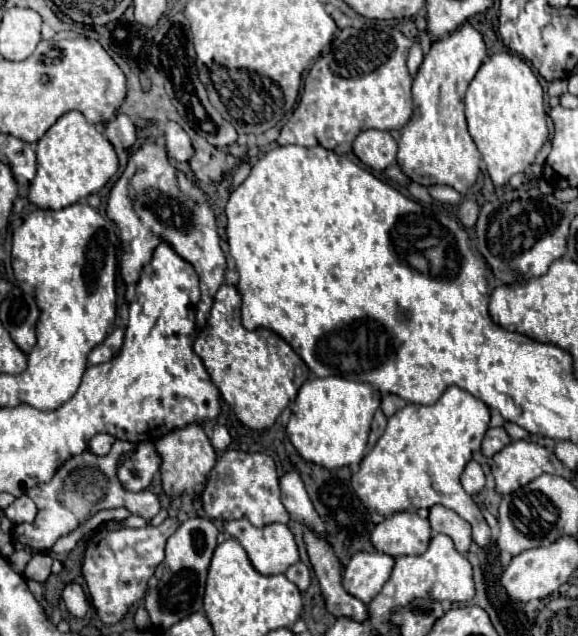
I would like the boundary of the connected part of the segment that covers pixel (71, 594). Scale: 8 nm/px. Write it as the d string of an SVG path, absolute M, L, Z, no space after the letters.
M69 583L69 585L63 589L61 597L63 597L65 607L69 609L71 615L75 615L75 617L85 617L89 603L87 603L87 595L85 595L85 591L83 591L81 585Z

